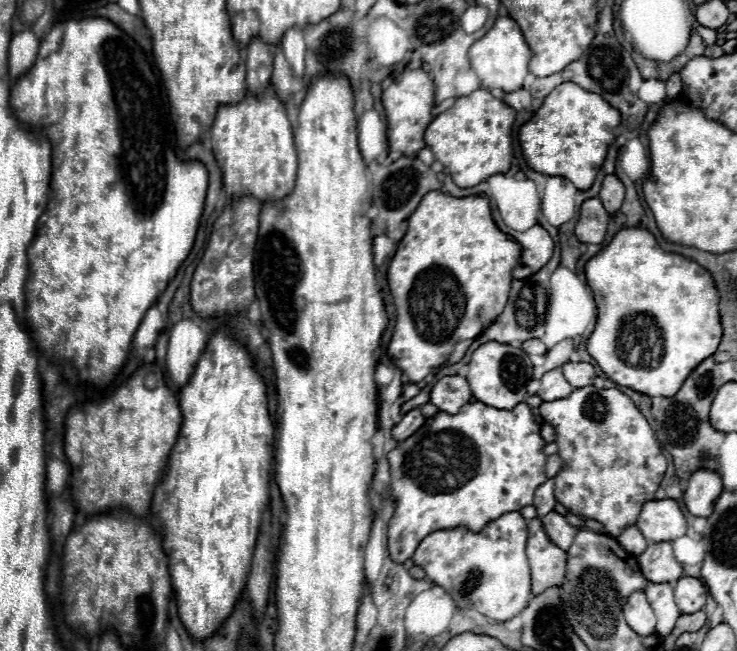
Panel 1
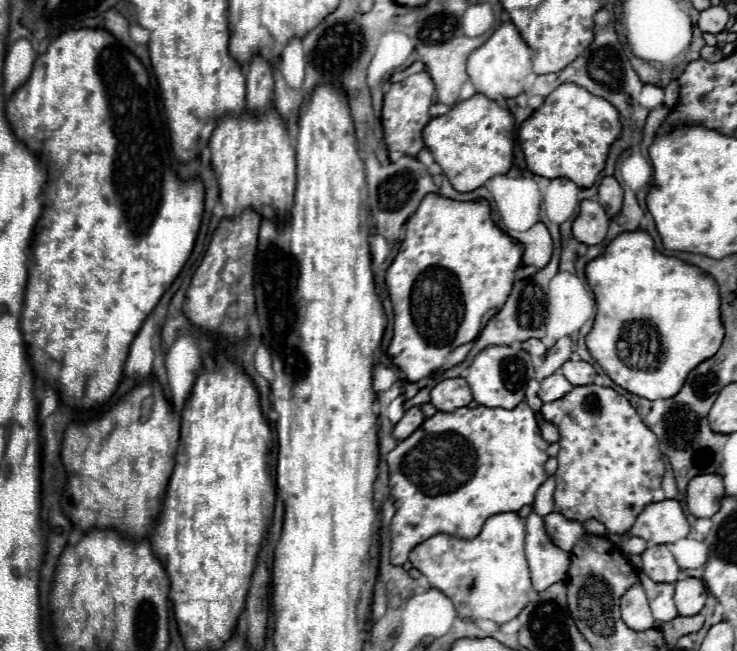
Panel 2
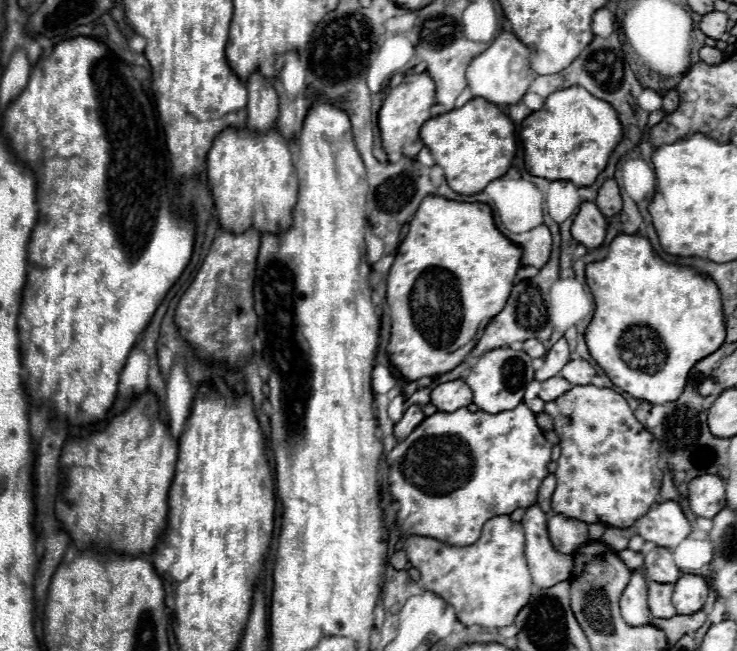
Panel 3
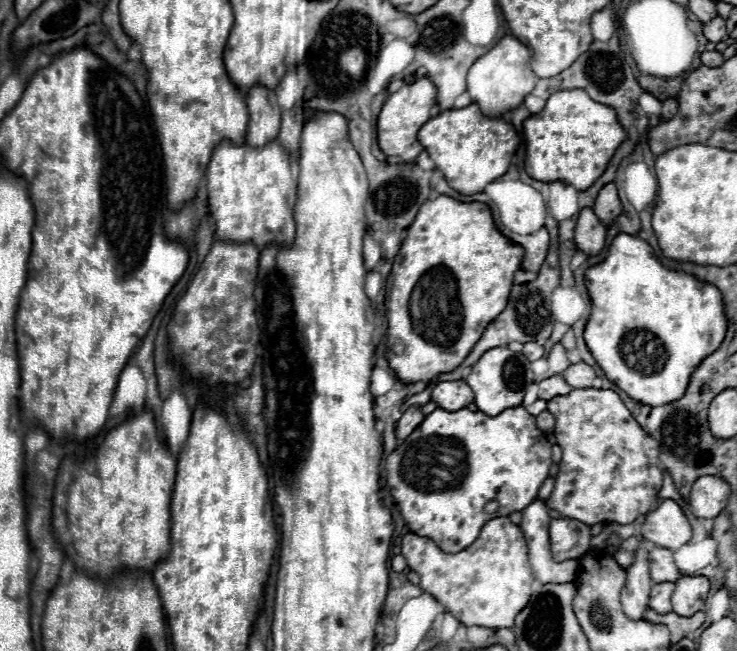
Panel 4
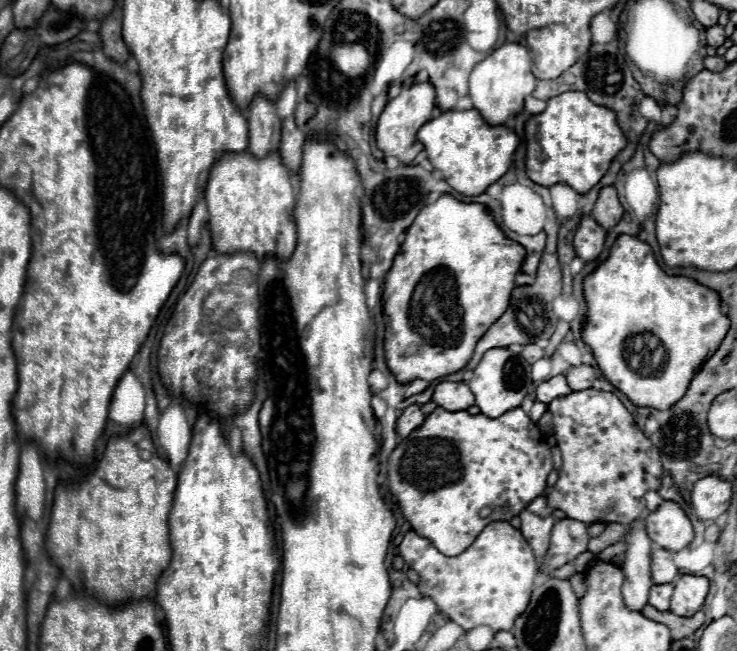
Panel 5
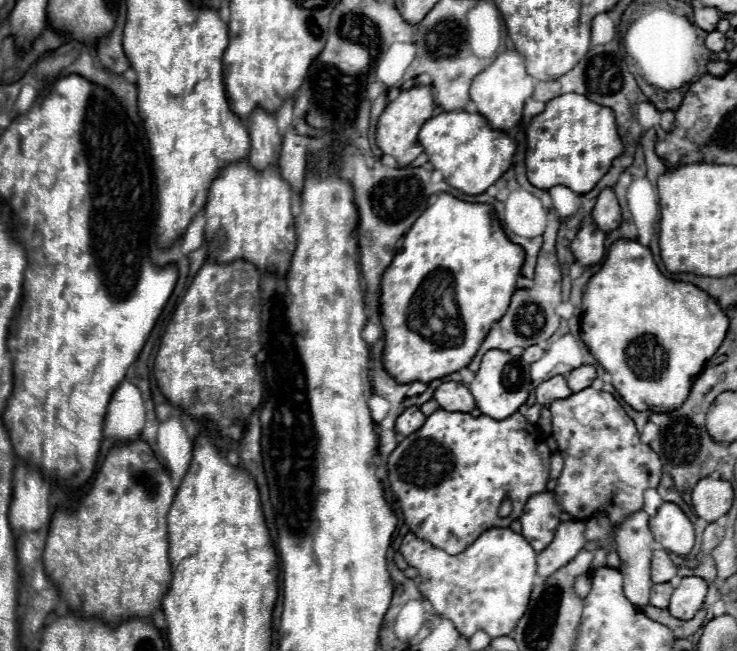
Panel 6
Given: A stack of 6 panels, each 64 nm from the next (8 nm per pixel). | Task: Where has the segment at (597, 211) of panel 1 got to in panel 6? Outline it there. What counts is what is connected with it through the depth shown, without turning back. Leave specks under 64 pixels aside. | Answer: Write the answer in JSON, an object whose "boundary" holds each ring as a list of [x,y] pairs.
{"boundary":[[[596,224],[582,226],[576,238],[570,242],[570,250],[582,266],[594,266],[604,258],[604,240],[606,234],[598,230]]]}

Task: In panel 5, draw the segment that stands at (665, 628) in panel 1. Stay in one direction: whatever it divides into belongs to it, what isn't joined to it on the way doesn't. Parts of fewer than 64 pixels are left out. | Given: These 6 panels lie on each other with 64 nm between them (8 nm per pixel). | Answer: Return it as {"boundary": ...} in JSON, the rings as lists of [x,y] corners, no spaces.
{"boundary":[[[660,584],[660,586],[652,586],[650,590],[650,604],[660,610],[666,612],[670,610],[670,598],[674,592],[674,584]]]}

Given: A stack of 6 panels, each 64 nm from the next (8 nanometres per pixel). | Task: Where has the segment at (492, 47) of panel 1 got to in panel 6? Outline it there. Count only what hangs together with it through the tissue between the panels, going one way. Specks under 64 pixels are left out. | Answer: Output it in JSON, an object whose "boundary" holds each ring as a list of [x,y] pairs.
{"boundary":[[[502,52],[484,72],[480,72],[474,78],[470,86],[470,98],[478,106],[478,112],[490,122],[494,130],[510,132],[520,122],[524,102],[532,96],[534,84],[536,80],[526,74],[524,58],[516,52]]]}

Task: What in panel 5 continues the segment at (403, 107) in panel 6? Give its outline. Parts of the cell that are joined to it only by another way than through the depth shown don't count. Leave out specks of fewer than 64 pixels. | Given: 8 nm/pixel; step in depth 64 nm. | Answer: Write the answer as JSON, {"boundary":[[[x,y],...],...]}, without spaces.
{"boundary":[[[422,82],[410,88],[402,88],[402,92],[386,104],[384,112],[380,114],[380,136],[378,136],[378,126],[376,126],[376,144],[386,156],[396,156],[400,162],[408,164],[424,150],[422,146],[416,146],[418,142],[416,132],[432,118],[432,110],[436,108],[434,98],[436,98],[434,86],[428,82]]]}

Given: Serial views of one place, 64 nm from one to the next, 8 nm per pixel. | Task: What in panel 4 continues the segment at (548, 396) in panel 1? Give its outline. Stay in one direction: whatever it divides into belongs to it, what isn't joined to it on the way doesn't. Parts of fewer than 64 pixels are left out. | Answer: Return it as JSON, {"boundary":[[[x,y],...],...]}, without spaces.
{"boundary":[[[560,374],[542,380],[538,386],[540,386],[540,390],[538,390],[540,400],[552,400],[554,396],[562,396],[562,394],[572,392],[572,388],[566,384],[566,380]]]}

